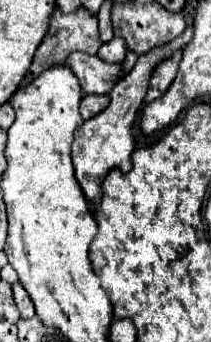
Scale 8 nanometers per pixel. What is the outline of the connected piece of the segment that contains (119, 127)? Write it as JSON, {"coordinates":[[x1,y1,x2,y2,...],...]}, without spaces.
{"coordinates":[[188,26,178,38,174,38,168,44,156,46,150,52,142,54,136,62,136,66,118,80,118,84,110,90,110,106,106,110,102,110,98,116,86,120,76,132,74,132,74,142,72,142,72,162,74,162,74,172,76,172,76,180,80,184,80,188,84,190,84,196,88,200,98,200,98,196,102,196,100,184,106,176,106,172,110,172,110,168,122,168,122,172,128,172,132,168,132,150,134,150,134,122,138,116,138,110,144,102,144,96,148,92,150,86,150,78,154,68,168,60,172,52,184,48,190,40,190,36,194,36,194,26]]}

